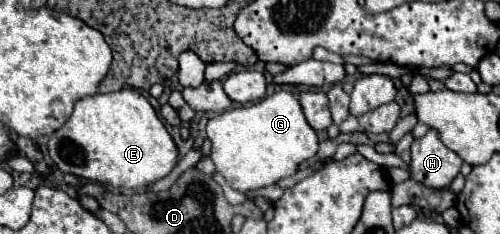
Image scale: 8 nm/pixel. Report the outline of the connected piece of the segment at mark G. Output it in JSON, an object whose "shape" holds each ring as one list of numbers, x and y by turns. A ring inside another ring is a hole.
{"shape":[[287,90,278,91,278,93,274,93,270,97,264,97,262,101,252,103,252,105,242,105,242,107,228,109,228,111,208,119,206,135,212,143,210,157,216,165,216,171,224,175,226,183,232,189,242,191,242,193,262,189,262,187,268,187,268,185,276,185,280,179,294,175,298,171,300,163,314,157,316,151,318,151,316,131,308,125,298,99]]}

